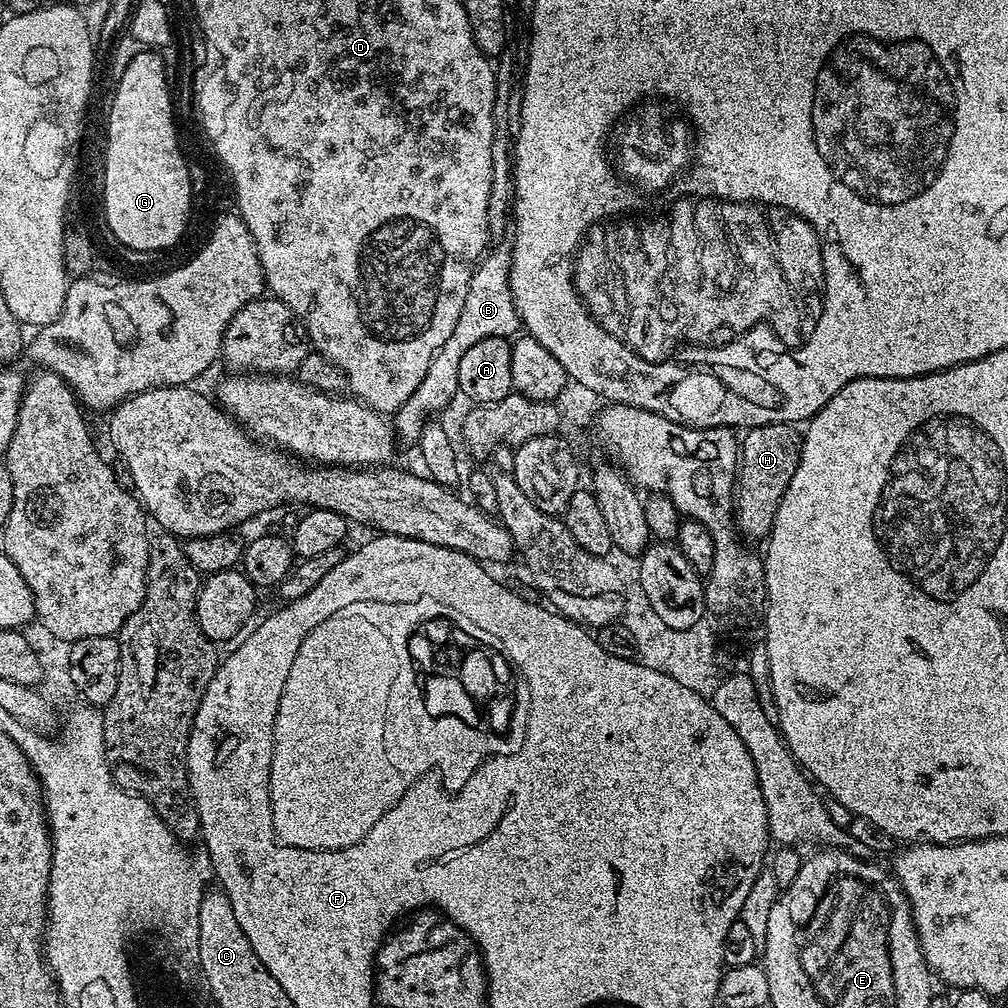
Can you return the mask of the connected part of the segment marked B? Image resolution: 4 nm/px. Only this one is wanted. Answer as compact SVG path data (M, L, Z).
M504 242L497 243L496 246L497 248L493 247L472 271L470 290L466 290L466 303L462 305L462 314L458 314L458 323L454 325L450 338L446 338L446 342L442 342L442 346L434 354L430 366L426 369L426 378L418 382L418 390L414 390L414 394L410 394L410 398L406 398L404 405L394 414L394 432L401 441L404 439L406 443L415 445L419 441L423 427L437 415L435 412L447 409L452 404L460 390L458 362L462 362L470 346L482 342L482 338L512 338L521 331L520 315L514 306L508 281L512 250Z

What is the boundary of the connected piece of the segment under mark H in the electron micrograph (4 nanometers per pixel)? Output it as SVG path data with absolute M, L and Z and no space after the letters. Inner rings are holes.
M763 424L747 429L740 440L734 515L741 537L749 541L763 541L772 532L774 514L778 514L782 494L786 494L786 486L790 486L790 478L794 478L794 470L800 465L802 436L796 430L791 424Z

